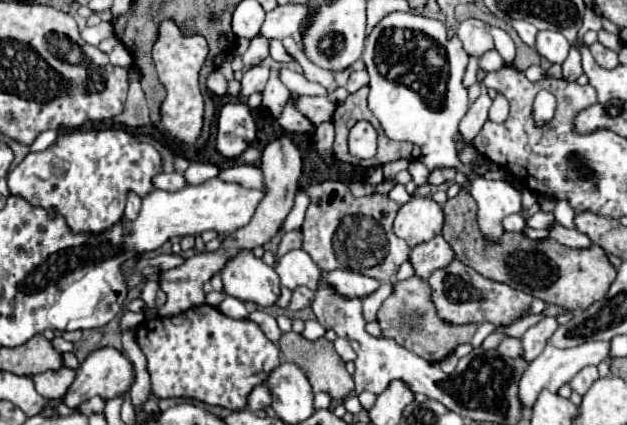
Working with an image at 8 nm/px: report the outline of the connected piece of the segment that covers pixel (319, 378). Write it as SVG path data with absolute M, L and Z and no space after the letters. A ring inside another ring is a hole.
M288 332L288 334L282 334L282 338L280 338L280 352L288 362L294 362L304 370L304 374L306 374L306 378L308 378L314 392L326 392L334 400L342 400L354 390L354 380L348 374L344 360L340 360L340 356L336 354L332 342L328 342L326 338L310 342L300 334Z

